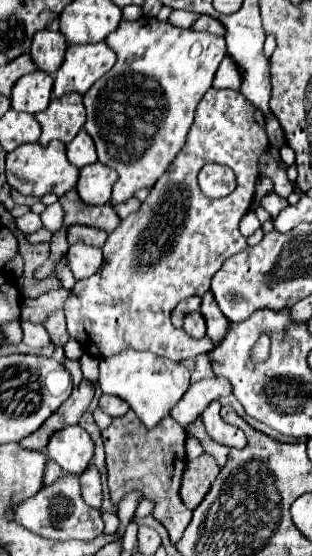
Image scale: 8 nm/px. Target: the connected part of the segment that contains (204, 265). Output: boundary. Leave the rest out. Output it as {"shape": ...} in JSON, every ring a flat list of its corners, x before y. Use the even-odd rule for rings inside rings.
{"shape":[[210,88,204,94,184,148,154,184,142,208,108,236,100,272,78,280,64,304,68,332,80,344,86,336,82,348,88,354,106,358,134,348,180,362,214,348,207,336,194,340,174,328,170,312,190,296,204,296,224,260,248,248,238,224,252,206,256,180,260,180,260,156,268,148,264,114,246,96,230,88],[210,162,232,168,238,180,236,190,222,200,206,200,198,188,196,176],[152,228,158,234,152,234]]}

